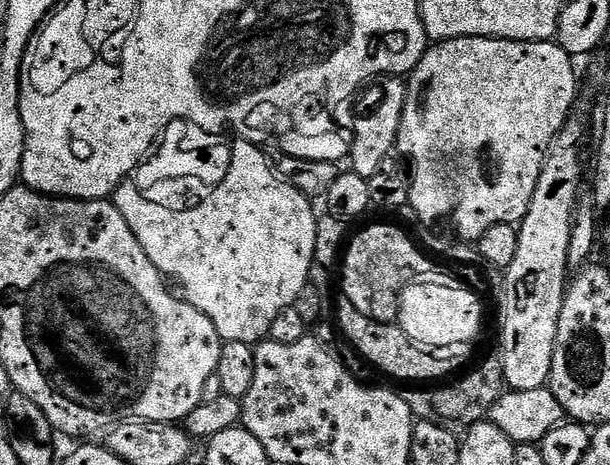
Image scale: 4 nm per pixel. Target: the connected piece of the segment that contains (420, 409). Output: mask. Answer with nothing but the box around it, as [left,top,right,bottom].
[401,355,507,434]

